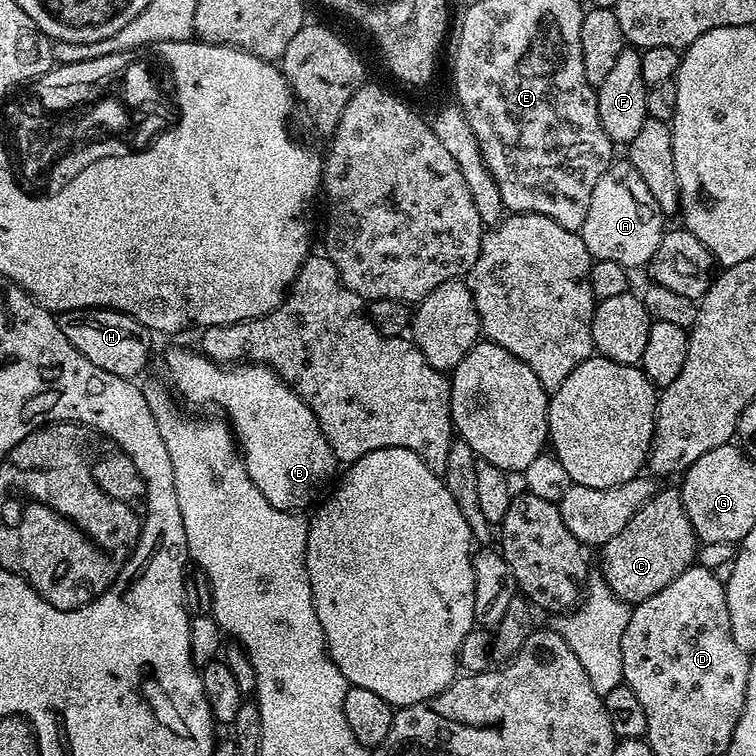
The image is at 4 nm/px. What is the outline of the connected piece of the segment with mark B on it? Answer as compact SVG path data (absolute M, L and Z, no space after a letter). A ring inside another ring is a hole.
M184 348L170 349L164 356L164 368L168 371L169 382L167 383L171 391L185 405L188 403L196 408L204 408L207 404L213 404L214 407L221 408L225 412L223 415L231 427L233 436L236 437L246 470L254 486L262 490L262 498L266 498L270 506L283 512L299 513L304 510L300 508L306 507L320 491L323 493L333 483L337 475L338 461L318 426L318 418L314 418L308 403L271 368L247 362L241 362L235 366L215 364L199 351L187 352Z

